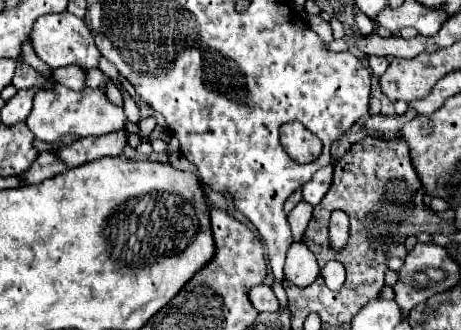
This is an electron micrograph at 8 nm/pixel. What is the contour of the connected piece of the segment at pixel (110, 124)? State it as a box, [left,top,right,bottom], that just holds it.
[26,83,128,143]

